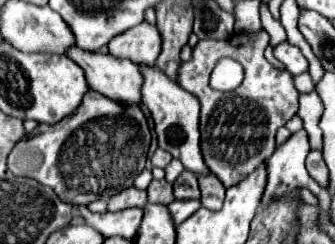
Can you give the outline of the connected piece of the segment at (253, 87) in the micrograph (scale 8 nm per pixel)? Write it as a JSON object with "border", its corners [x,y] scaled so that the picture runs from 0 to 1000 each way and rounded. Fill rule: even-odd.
{"border":[[[782,123],[764,148],[699,139],[681,164],[597,164],[579,197],[567,254],[543,254],[531,344],[573,377],[603,434],[597,459],[597,549],[603,549],[603,631],[639,721],[657,730],[669,762],[716,746],[740,705],[800,639],[812,639],[824,582],[824,533],[848,516],[890,451],[890,369],[872,344],[872,303],[860,287],[824,279],[788,230],[800,197],[800,139]],[[663,230],[704,238],[728,270],[728,344],[699,377],[645,377],[621,352],[639,254]]]}

